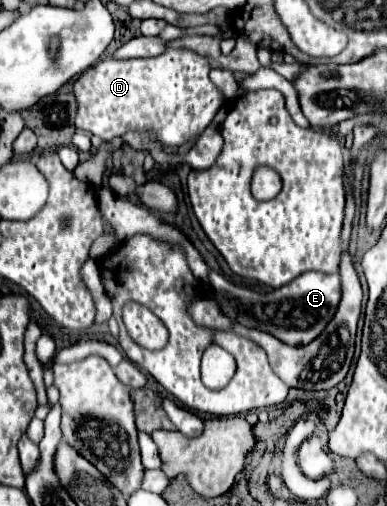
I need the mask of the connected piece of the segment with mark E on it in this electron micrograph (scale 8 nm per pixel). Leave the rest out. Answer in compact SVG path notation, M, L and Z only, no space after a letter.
M209 269L209 283L213 289L215 301L219 303L221 311L229 319L233 319L249 329L267 331L287 345L311 343L331 321L333 313L337 311L339 299L341 299L341 283L339 283L337 273L327 275L327 273L319 273L319 271L307 271L307 273L299 275L297 279L289 281L287 285L283 285L275 291L269 291L269 293L257 293L257 291L233 285L231 281L221 277L213 269Z

